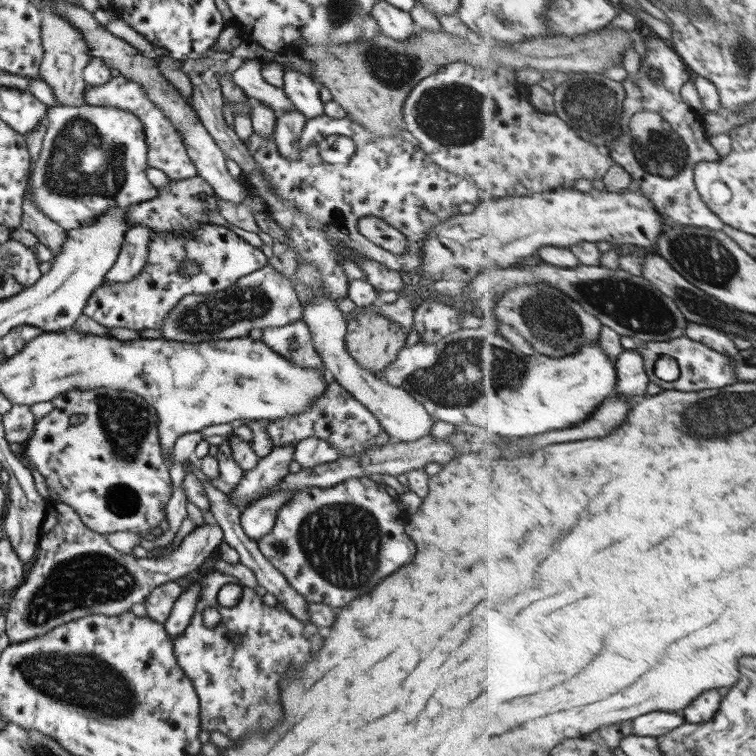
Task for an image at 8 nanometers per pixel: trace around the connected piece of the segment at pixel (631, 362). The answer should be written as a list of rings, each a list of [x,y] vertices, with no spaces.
[[[626,350],[618,356],[618,387],[617,395],[620,397],[627,397],[632,399],[633,397],[640,397],[640,400],[645,398],[649,390],[650,375],[648,370],[646,370],[646,358],[636,350]]]

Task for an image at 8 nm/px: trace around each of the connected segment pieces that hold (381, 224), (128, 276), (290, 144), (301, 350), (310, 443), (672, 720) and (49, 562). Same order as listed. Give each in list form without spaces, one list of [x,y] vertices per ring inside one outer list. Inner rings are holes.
[[[370,215],[358,219],[358,232],[366,236],[376,246],[380,246],[396,256],[404,254],[408,248],[406,235],[396,227],[386,223],[384,219],[376,216]]]
[[[146,226],[128,228],[118,258],[106,273],[105,280],[116,284],[136,278],[136,274],[140,274],[140,270],[148,262],[148,244],[152,236],[152,230]]]
[[[290,110],[290,112],[277,118],[273,138],[280,156],[284,156],[286,160],[298,160],[300,158],[298,142],[307,119],[298,110]]]
[[[303,319],[294,321],[294,324],[288,323],[284,327],[263,328],[261,339],[272,350],[278,351],[300,367],[325,369],[322,358],[314,348],[312,334]]]
[[[316,436],[305,438],[294,448],[293,460],[298,462],[302,469],[334,462],[340,458],[338,452],[328,442],[316,438]]]
[[[650,712],[632,720],[634,735],[661,737],[688,722],[684,712]]]
[[[50,500],[46,509],[47,514],[40,527],[35,560],[26,569],[23,582],[14,590],[10,608],[6,612],[5,633],[9,636],[11,644],[44,636],[56,626],[62,626],[66,622],[89,614],[104,616],[124,614],[130,611],[134,604],[143,603],[152,589],[166,582],[174,582],[196,570],[224,538],[222,528],[215,524],[212,516],[206,516],[208,522],[204,526],[196,527],[184,537],[181,544],[171,553],[160,558],[136,558],[133,554],[124,554],[110,546],[106,541],[106,535],[86,527],[80,516],[67,504]]]

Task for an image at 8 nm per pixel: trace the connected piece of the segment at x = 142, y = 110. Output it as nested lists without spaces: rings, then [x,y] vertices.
[[[120,73],[102,86],[86,83],[84,102],[85,104],[90,104],[90,106],[110,106],[137,114],[140,122],[144,124],[148,166],[162,170],[170,180],[186,180],[197,176],[197,168],[188,156],[186,145],[182,141],[182,133],[176,129],[172,119],[166,117],[166,113],[146,95],[144,85],[134,82]]]

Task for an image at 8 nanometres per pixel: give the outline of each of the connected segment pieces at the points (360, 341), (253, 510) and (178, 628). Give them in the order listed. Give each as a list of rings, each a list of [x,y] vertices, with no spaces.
[[[360,311],[356,317],[352,317],[348,323],[348,332],[346,332],[346,349],[352,358],[356,359],[362,367],[374,373],[384,371],[394,359],[398,357],[400,349],[408,340],[405,327],[388,319],[384,315],[374,313],[374,311]]]
[[[280,489],[278,493],[266,495],[252,501],[241,512],[241,526],[248,538],[258,542],[260,537],[268,534],[275,526],[280,506],[290,502],[295,492],[290,489]]]
[[[202,581],[195,582],[190,588],[182,592],[178,600],[174,603],[169,617],[163,624],[166,632],[173,638],[184,632],[184,628],[190,624],[190,620],[194,616],[196,603],[200,599],[200,591],[202,591]]]

